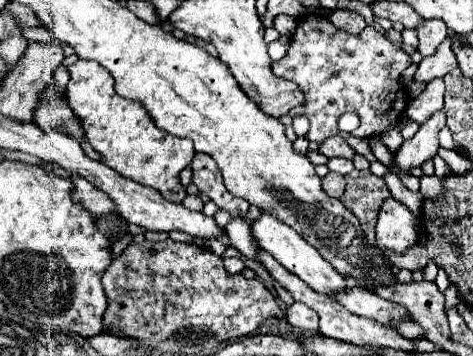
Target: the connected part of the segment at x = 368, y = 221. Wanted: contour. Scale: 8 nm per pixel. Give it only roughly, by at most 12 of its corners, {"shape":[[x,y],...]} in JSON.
{"shape":[[351,171],[341,203],[359,219],[375,247],[379,213],[377,185],[371,171]]}

